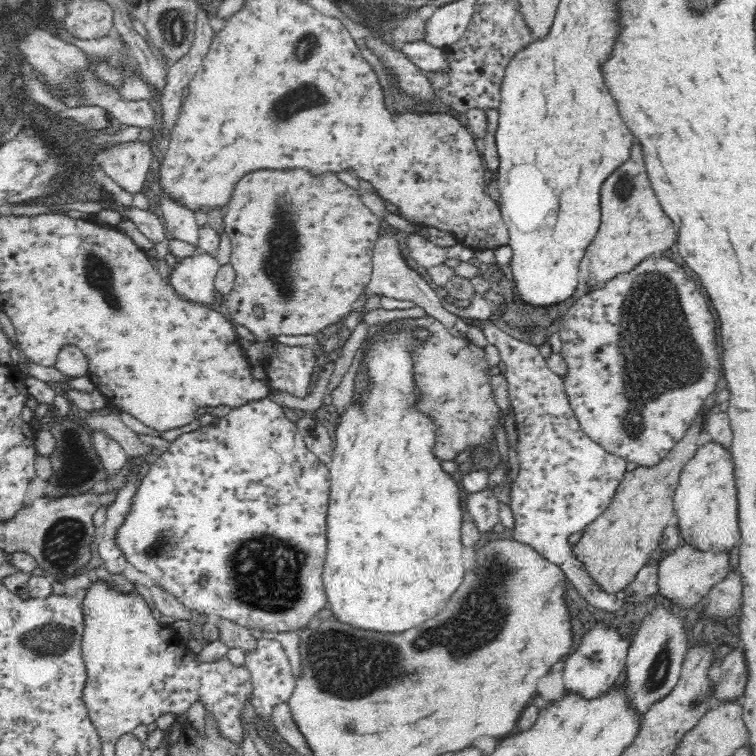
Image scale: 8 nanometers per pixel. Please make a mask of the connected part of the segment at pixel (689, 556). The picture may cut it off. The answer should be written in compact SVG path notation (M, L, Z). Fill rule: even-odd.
M681 540L676 548L670 550L660 562L659 591L680 607L696 606L700 600L708 596L710 591L714 591L720 586L720 582L724 580L730 570L730 551L722 550L718 546L702 550L696 544L688 544Z

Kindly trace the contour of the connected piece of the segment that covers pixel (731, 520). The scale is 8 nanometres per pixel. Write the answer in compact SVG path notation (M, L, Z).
M714 439L696 447L692 458L680 472L673 503L684 536L692 536L696 544L720 544L724 548L737 544L741 532L735 466L730 448Z

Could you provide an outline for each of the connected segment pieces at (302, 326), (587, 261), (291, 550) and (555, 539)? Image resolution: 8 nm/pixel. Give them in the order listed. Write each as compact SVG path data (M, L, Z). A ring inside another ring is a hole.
M292 168L288 170L278 170L278 172L254 172L252 176L244 175L244 180L236 184L235 194L228 203L228 212L224 217L226 233L231 238L232 254L230 263L237 273L236 282L233 289L226 294L226 304L231 320L235 325L244 326L252 338L253 342L264 342L273 340L282 334L296 336L299 334L312 334L338 323L354 305L354 302L361 296L362 290L370 282L373 272L372 253L379 232L378 217L362 202L360 190L355 190L346 185L336 172L311 173L306 168Z
M640 144L632 145L629 159L608 174L600 187L601 223L596 238L587 246L579 273L586 276L588 285L600 286L606 280L612 280L616 274L632 270L644 258L666 252L674 240L676 230L672 220L662 212L644 170L644 156Z
M267 396L232 408L231 412L220 418L216 425L200 427L178 436L168 450L154 455L149 471L142 478L139 492L134 498L134 508L118 536L118 543L126 553L126 558L136 570L148 574L156 585L172 593L180 603L207 617L209 614L215 614L223 620L234 622L242 627L266 628L266 632L274 634L307 628L317 613L328 603L325 586L322 584L322 572L328 554L326 512L328 512L330 484L328 484L329 472L326 465L314 458L314 454L310 454L306 448L296 423L286 418L282 405Z
M490 322L486 324L484 334L488 342L499 350L501 360L506 364L504 374L507 378L509 400L518 428L519 473L516 480L512 481L510 494L510 508L515 518L513 538L520 544L530 547L553 566L558 567L564 576L573 582L578 592L588 600L588 603L592 607L596 607L599 613L617 612L619 602L615 596L603 594L597 590L591 592L593 586L589 584L589 578L585 576L581 564L571 554L571 545L567 538L570 534L581 531L601 514L609 503L616 485L626 474L626 464L623 460L604 452L584 434L574 415L572 415L572 411L570 411L561 376L550 371L545 358L540 355L536 346L513 338Z

